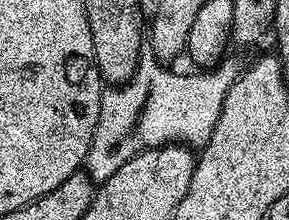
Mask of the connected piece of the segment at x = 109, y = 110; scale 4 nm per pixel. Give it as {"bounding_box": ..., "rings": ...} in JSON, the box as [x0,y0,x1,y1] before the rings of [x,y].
{"bounding_box":[86,53,242,183],"rings":[[[141,53],[132,79],[101,93],[98,124],[86,159],[86,173],[93,183],[110,180],[126,160],[134,160],[141,150],[169,144],[203,148],[214,132],[214,124],[218,124],[218,116],[222,116],[226,92],[242,73],[241,67],[223,66],[196,72],[200,74],[175,74],[155,54]]]}

